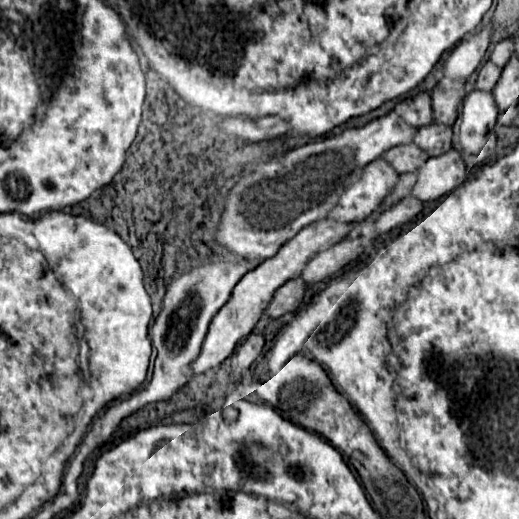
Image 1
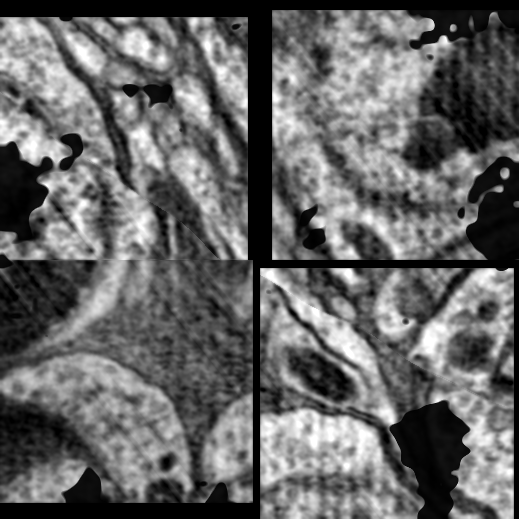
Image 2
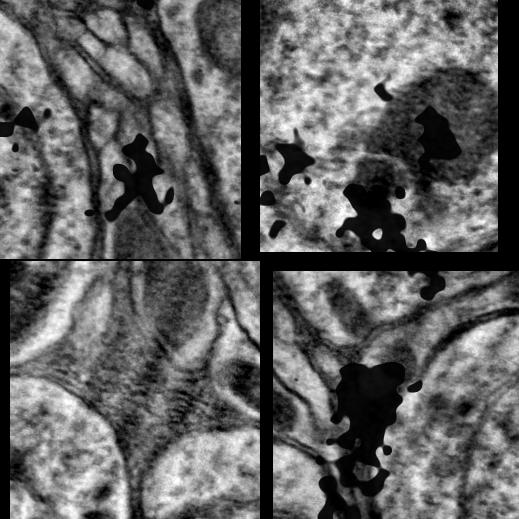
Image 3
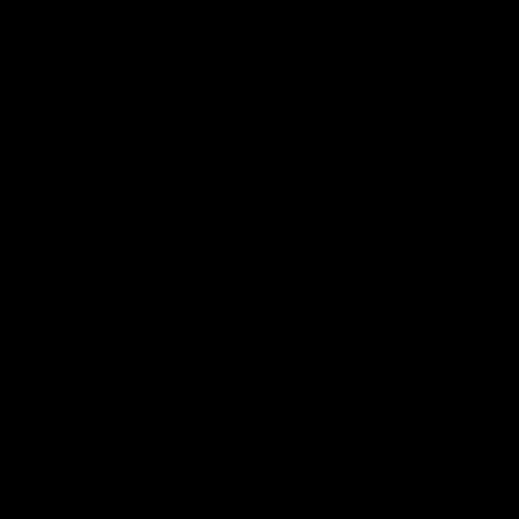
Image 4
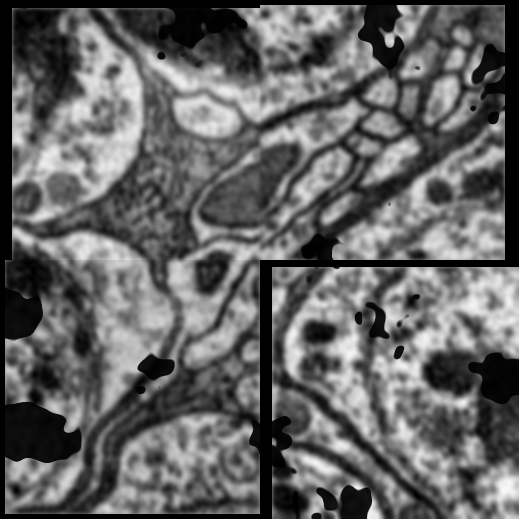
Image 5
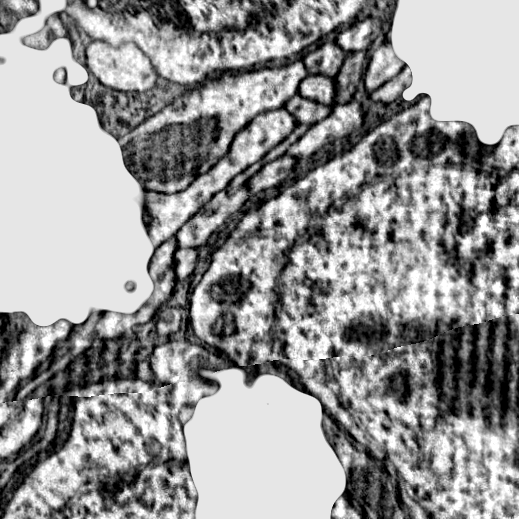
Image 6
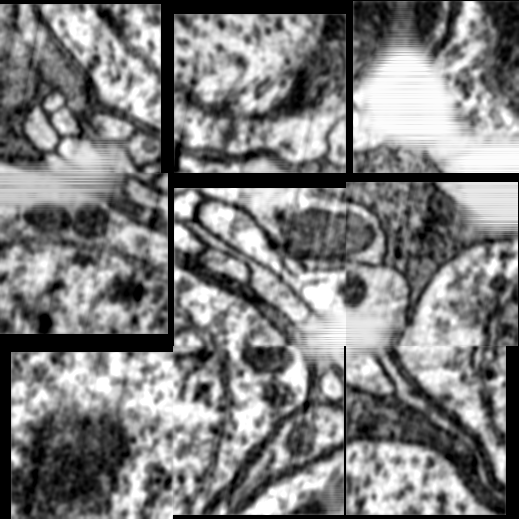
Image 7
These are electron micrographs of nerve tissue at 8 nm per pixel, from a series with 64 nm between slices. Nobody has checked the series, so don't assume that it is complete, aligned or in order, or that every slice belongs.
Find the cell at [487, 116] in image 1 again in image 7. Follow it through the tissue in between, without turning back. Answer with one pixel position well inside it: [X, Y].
[79, 152]

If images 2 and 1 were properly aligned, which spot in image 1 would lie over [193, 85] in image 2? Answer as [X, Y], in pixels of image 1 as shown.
[445, 177]

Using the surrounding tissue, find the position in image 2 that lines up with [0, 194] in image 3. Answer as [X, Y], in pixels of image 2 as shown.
[59, 207]

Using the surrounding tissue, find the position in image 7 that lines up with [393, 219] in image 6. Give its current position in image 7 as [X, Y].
[91, 293]

